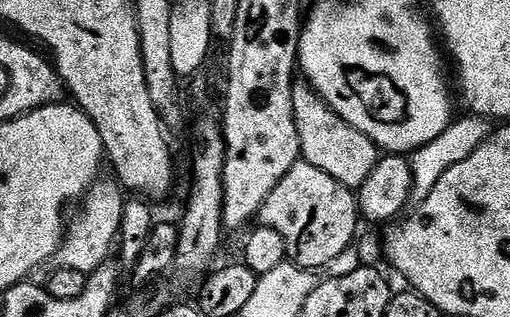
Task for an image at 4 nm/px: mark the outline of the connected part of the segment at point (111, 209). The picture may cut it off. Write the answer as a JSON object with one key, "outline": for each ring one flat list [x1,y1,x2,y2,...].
{"outline":[[97,179,88,189,87,196,82,201,84,213,66,228,64,243,56,251,54,260,61,268,92,273,95,268,109,263,111,254,118,244,120,227,122,226,122,210,126,203,126,192,115,179]]}

